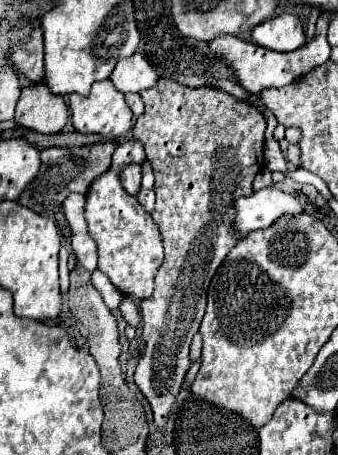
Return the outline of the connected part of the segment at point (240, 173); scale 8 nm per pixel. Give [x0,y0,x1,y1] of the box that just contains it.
[134,78,266,428]

